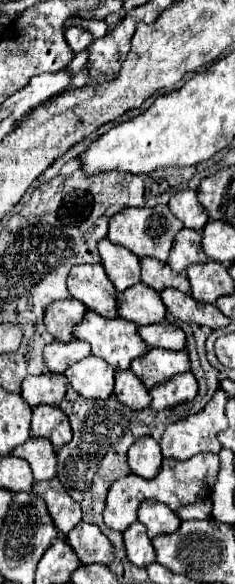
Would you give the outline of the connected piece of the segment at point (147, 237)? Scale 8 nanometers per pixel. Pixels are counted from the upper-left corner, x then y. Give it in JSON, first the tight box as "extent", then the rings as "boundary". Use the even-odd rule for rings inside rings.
{"extent":[108,206,184,262],"boundary":[[[154,206],[154,208],[124,208],[122,212],[114,214],[110,218],[110,230],[108,240],[114,244],[120,244],[134,252],[138,258],[152,256],[160,262],[168,260],[168,254],[174,246],[174,236],[184,228],[184,224],[174,218],[168,210],[168,206]]]}

